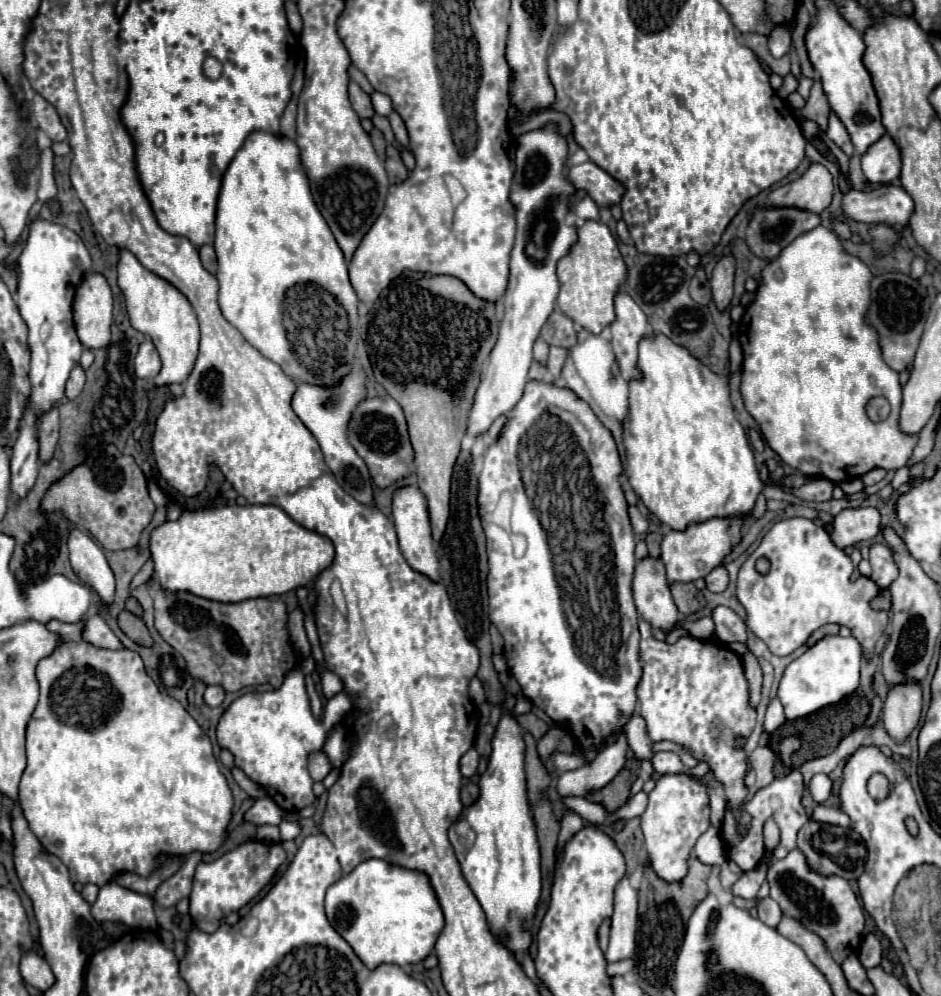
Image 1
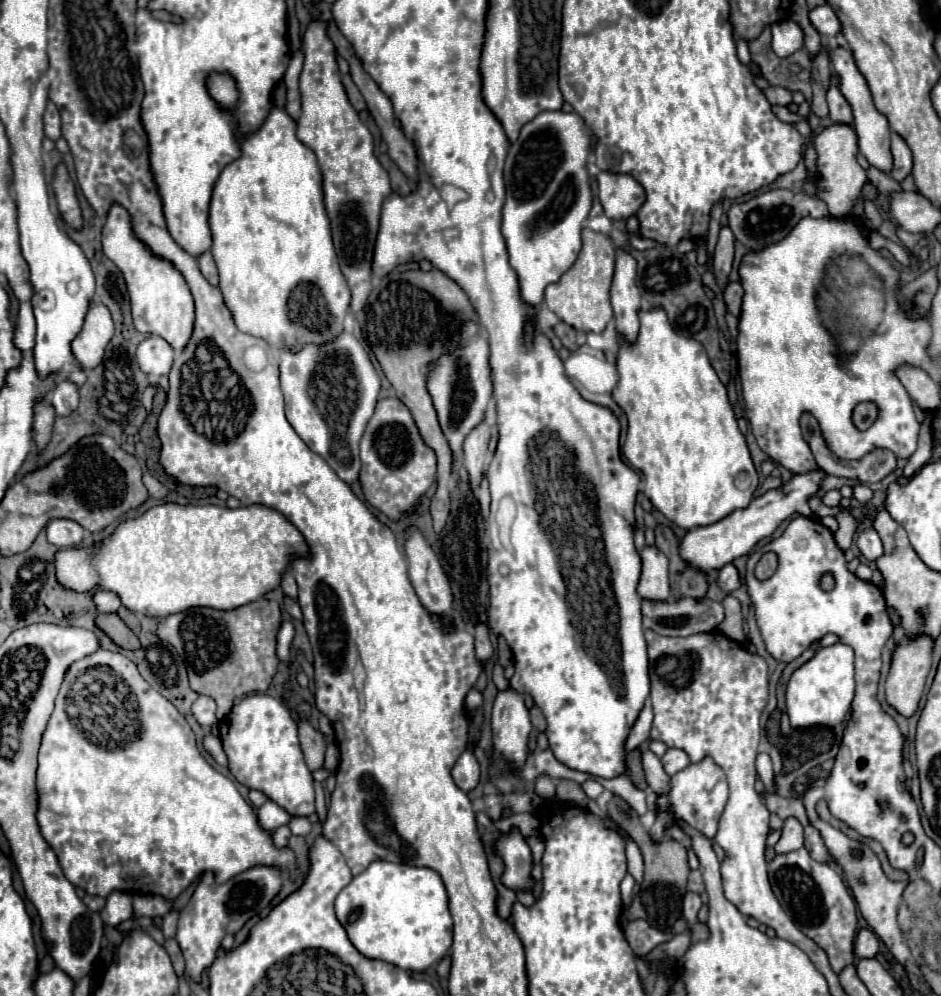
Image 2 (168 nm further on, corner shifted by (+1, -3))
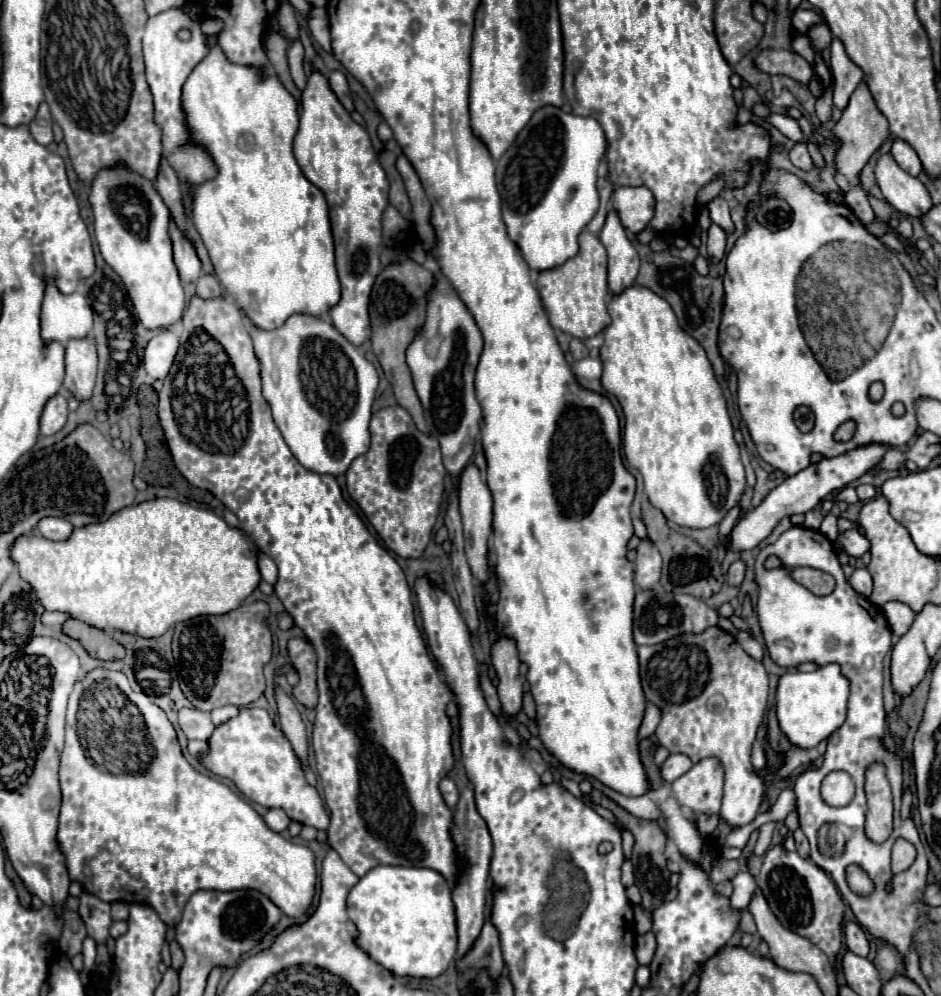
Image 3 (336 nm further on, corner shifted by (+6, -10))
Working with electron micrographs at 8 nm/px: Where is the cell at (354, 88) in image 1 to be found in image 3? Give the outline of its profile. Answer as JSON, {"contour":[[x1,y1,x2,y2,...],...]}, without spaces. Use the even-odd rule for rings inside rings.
{"contour":[[333,71,329,75,329,85,331,85,331,91,337,95,337,99,341,101,341,105,347,111,353,111,353,99,351,99,351,91,349,91,345,75,341,71]]}

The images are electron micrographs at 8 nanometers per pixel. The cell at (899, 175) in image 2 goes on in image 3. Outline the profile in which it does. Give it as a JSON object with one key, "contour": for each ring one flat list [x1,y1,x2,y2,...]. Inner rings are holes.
{"contour":[[901,139,893,141,891,155,893,155,893,159,897,161,897,165,899,165,903,171,907,171,909,175,915,175,915,177,917,177,917,175,923,171,923,165,921,165,921,161,919,161,919,155,915,153,915,149,913,149,909,143,905,143,905,141,901,141]]}

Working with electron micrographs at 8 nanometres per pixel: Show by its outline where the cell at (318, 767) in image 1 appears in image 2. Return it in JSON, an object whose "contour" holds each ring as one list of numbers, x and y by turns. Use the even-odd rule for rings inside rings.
{"contour":[[300,722,300,746,306,758,308,768,320,770,324,768,324,754,326,754,326,734,322,734,320,730,312,728,308,722]]}

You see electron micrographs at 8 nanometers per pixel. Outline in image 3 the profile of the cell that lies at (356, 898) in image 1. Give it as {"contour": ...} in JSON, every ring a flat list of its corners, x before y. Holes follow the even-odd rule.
{"contour":[[377,865,351,889,349,919,359,929,357,945,393,975,439,977,457,953,457,925,445,877,427,867]]}

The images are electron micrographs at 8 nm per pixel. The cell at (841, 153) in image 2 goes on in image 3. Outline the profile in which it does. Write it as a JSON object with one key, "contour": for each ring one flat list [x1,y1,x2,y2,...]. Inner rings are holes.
{"contour":[[861,83,853,91,849,105,843,111,841,121,833,127,833,135,839,139,839,153,835,157,835,161,837,161,837,183,847,193,859,183,859,173,861,173,863,165,869,161,869,157,889,139,889,121,877,109,875,99,873,99,867,83]]}

